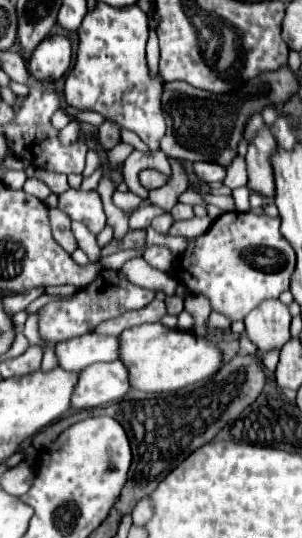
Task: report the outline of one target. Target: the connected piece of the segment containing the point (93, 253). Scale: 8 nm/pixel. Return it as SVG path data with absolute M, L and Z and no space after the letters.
M78 221L72 223L72 233L78 239L78 247L88 255L88 259L92 263L100 261L100 247L96 243L96 235L90 235L90 231L86 231L86 227L82 227L82 223Z

